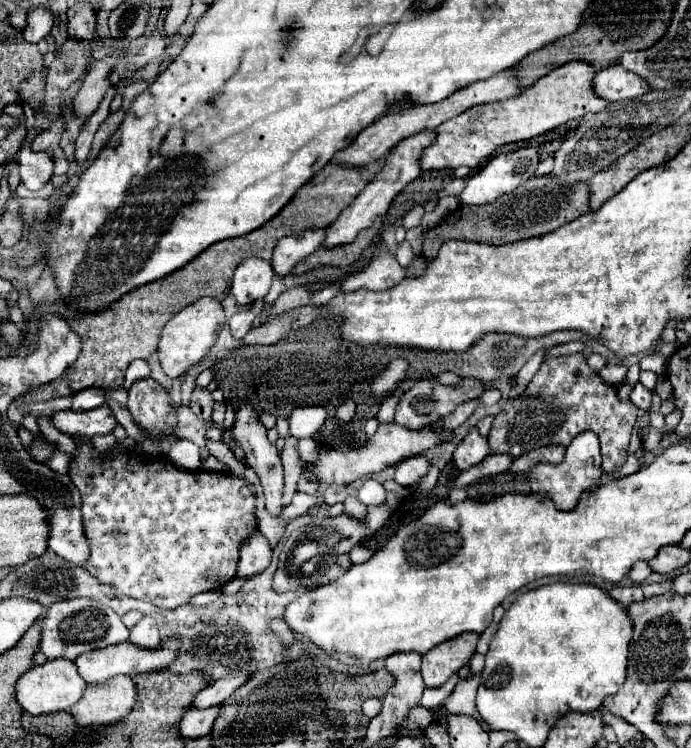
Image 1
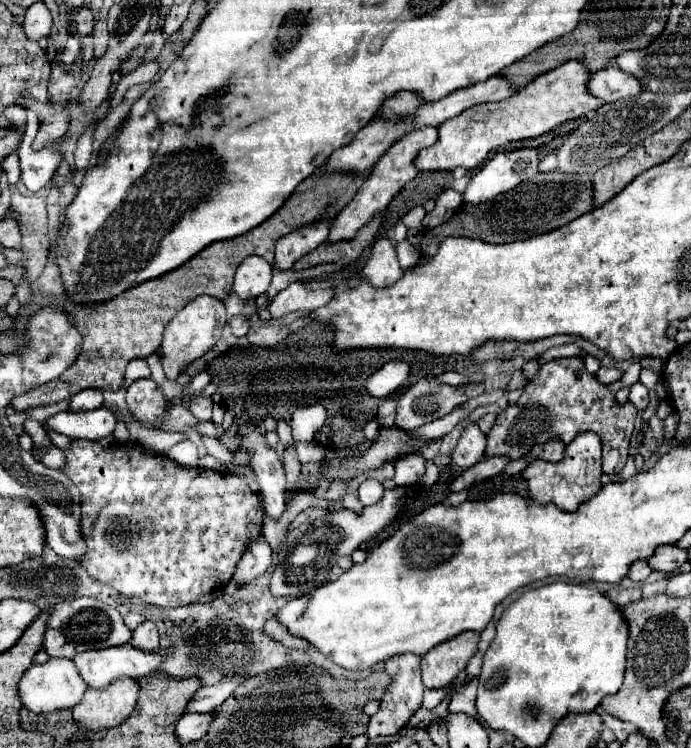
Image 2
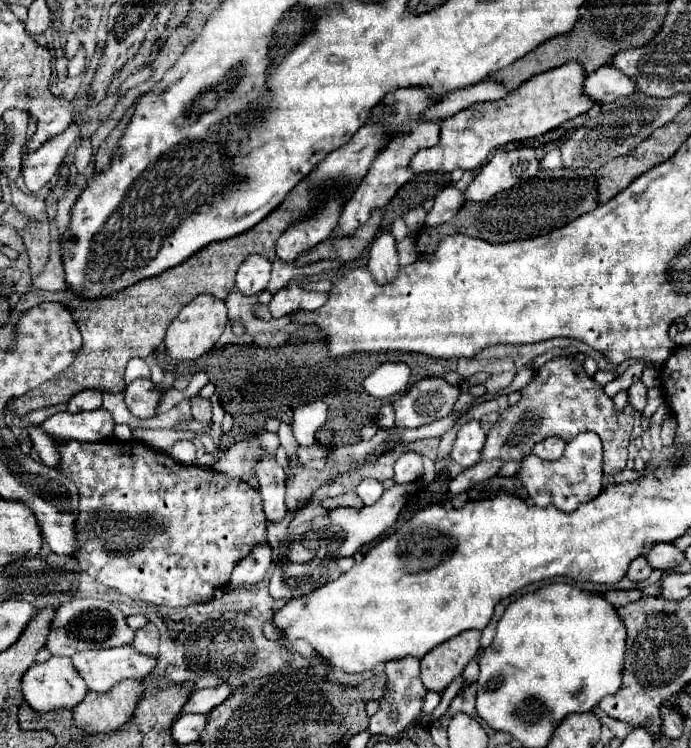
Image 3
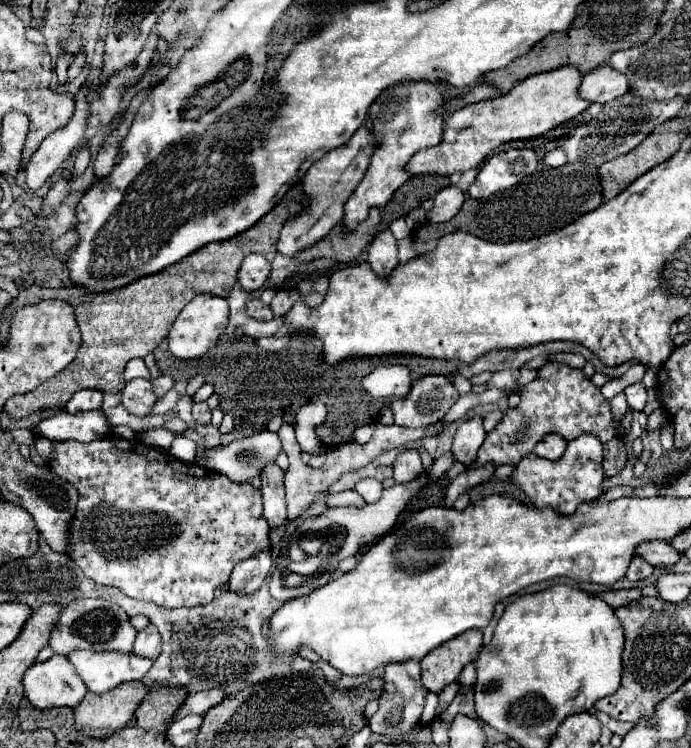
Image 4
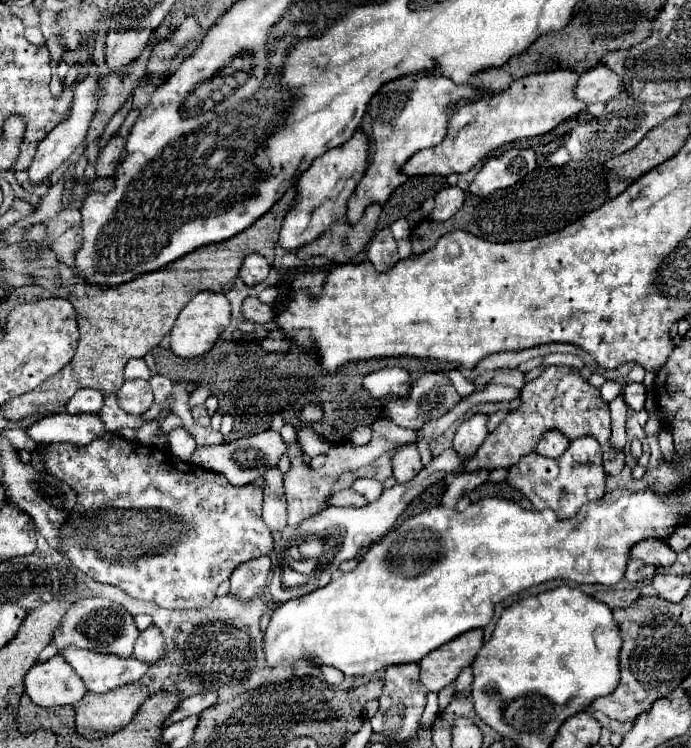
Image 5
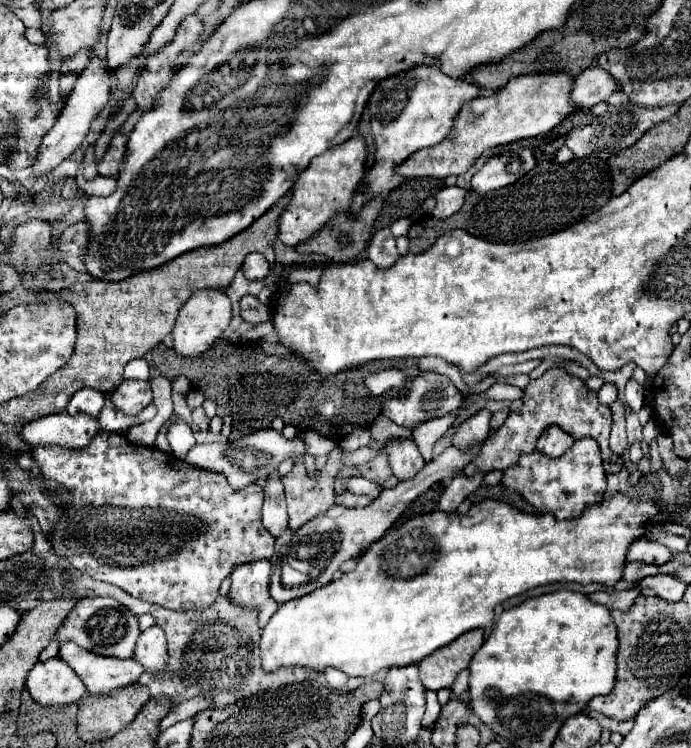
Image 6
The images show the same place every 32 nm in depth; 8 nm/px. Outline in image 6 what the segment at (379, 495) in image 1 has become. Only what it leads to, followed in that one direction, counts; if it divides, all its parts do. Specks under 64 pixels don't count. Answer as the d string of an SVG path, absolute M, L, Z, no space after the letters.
M350 476L350 478L344 480L344 490L348 490L350 494L366 494L370 498L378 498L380 484L372 484L366 478L354 478L354 476Z

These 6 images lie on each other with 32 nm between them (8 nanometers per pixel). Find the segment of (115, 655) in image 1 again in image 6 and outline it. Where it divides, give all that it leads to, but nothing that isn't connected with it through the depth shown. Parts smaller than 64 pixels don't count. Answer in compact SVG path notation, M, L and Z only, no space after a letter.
M62 642L58 658L62 658L82 678L90 694L108 694L114 688L134 684L144 672L136 660L124 662L118 658L100 658L74 642Z

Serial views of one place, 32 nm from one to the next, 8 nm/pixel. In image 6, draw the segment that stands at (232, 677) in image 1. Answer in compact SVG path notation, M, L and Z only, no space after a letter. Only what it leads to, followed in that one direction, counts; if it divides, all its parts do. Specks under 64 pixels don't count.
M192 698L192 700L184 700L182 704L178 704L178 706L174 706L170 712L168 712L168 716L166 718L162 718L162 722L160 722L160 732L164 732L166 728L170 728L172 724L176 724L176 722L182 722L182 720L188 720L188 718L192 718L192 716L196 716L198 712L202 712L202 710L206 710L210 706L210 698Z

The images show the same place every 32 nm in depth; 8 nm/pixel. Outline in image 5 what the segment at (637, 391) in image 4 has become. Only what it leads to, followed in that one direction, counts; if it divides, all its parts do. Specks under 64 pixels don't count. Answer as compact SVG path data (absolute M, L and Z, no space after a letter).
M628 382L624 388L624 400L632 410L642 410L646 402L646 386L638 382Z

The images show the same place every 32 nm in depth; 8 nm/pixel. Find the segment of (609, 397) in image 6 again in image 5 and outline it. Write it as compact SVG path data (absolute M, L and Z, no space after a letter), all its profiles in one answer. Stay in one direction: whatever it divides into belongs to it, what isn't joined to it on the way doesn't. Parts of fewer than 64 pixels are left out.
M604 382L604 386L600 388L600 396L602 396L602 402L610 404L618 394L620 394L620 384L618 382Z

